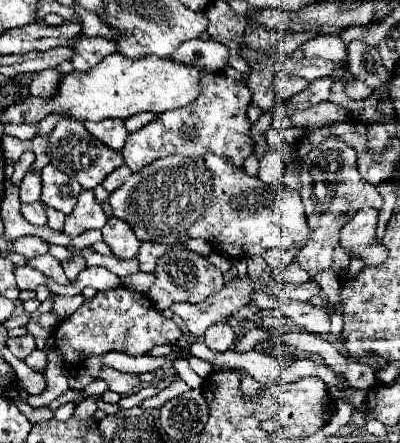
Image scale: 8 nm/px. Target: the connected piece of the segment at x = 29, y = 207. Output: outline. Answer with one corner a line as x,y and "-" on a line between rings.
39,202
23,204
23,206
21,206
21,216
23,216
27,222
35,224
35,226
45,226
45,224
47,224
47,214
45,214
45,210
43,210
43,206
41,206

